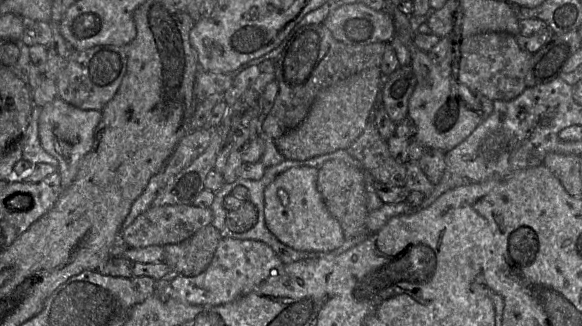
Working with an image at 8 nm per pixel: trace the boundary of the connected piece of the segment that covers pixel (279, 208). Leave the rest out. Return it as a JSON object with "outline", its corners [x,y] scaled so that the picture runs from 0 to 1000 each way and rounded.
{"outline":[[[534,509],[502,512],[473,543],[454,580],[455,684],[486,748],[540,776],[569,776],[593,739],[582,681],[567,656],[545,580],[546,518]]]}

